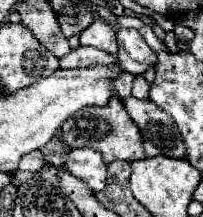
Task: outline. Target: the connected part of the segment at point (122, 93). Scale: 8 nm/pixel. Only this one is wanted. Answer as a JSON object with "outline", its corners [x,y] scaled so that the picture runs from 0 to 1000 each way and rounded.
{"outline":[[[586,341],[567,369],[557,369],[557,406],[567,424],[586,433],[586,452],[635,452],[645,442],[645,387],[655,387],[655,359],[645,341]]]}

